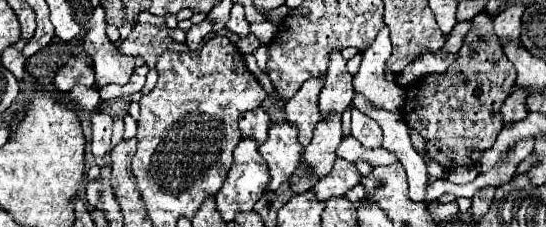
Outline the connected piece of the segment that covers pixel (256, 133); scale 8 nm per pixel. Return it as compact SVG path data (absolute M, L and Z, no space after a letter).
M262 107L244 113L240 117L240 131L242 137L252 137L258 145L262 145L266 141L266 131L270 129L270 119L268 115L262 111Z

